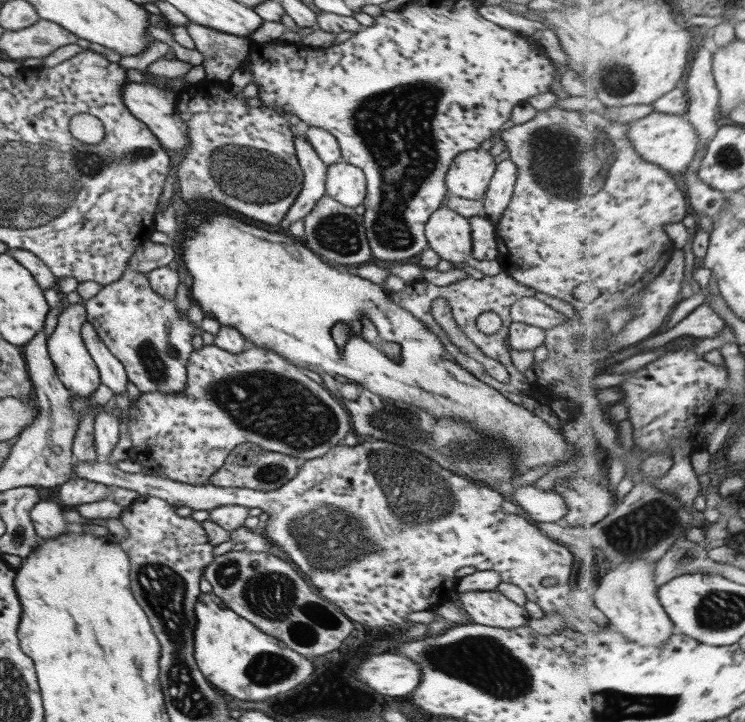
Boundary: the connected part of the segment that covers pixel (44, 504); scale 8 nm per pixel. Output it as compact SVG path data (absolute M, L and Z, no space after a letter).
M40 499L30 511L37 535L44 539L51 539L69 530L69 523L63 518L62 505L50 501Z

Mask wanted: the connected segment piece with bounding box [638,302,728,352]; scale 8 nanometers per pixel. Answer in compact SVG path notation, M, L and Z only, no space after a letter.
M704 302L673 329L665 334L656 335L655 338L650 338L650 340L644 340L638 346L644 352L648 352L648 348L666 346L666 344L670 344L672 340L676 340L680 336L692 335L703 339L722 336L727 325L727 322L716 312L715 308Z

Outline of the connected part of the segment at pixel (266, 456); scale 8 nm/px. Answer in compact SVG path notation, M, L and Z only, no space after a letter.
M245 442L235 446L235 449L225 460L224 465L212 475L209 483L222 488L249 488L270 492L294 479L294 476L300 470L300 466L303 466L305 462L304 458L296 458L281 452L272 452L257 444Z

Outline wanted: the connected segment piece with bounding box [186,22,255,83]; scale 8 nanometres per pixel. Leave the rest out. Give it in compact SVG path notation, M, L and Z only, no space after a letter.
M192 22L186 30L195 42L196 50L204 56L205 78L218 83L227 83L232 72L244 66L249 51L255 47L250 36L226 34Z

